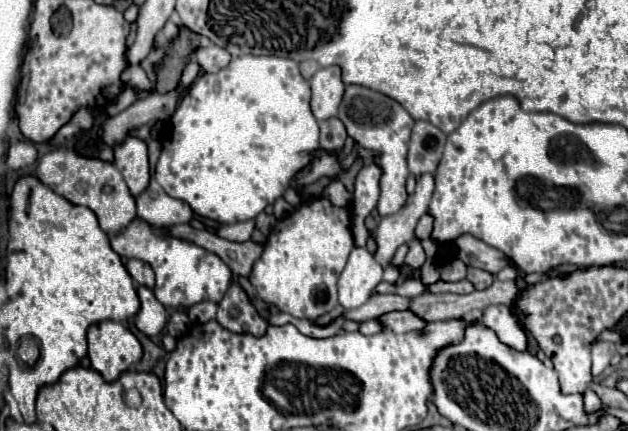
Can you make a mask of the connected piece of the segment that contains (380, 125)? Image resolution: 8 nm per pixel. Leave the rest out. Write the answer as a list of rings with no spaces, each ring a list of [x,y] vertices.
[[[350,84],[350,86],[346,86],[346,94],[342,98],[338,118],[344,122],[348,136],[352,136],[362,148],[374,150],[378,154],[376,162],[384,170],[384,176],[380,180],[378,212],[380,212],[380,216],[396,214],[408,198],[408,192],[406,192],[406,176],[408,176],[406,152],[408,152],[410,132],[414,126],[412,116],[396,100],[388,98],[386,94],[380,94],[376,90],[364,88],[364,86]]]

